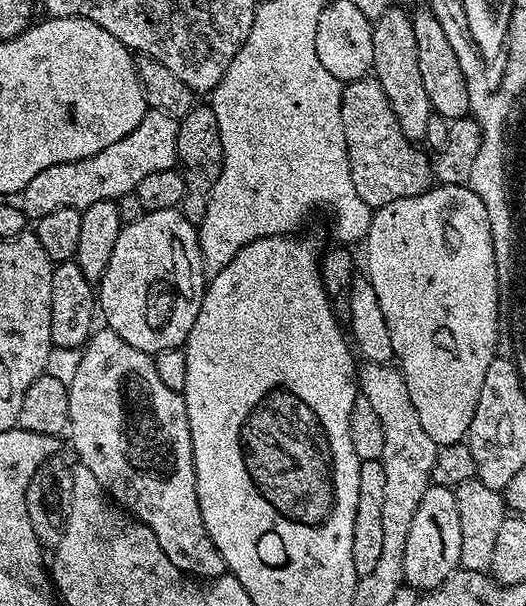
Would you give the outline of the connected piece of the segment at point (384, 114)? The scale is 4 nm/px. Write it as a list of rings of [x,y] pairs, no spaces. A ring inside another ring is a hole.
[[[374,77],[358,79],[346,84],[341,97],[341,129],[345,129],[345,149],[349,157],[349,173],[353,181],[353,189],[357,189],[357,197],[365,201],[371,208],[384,207],[389,201],[397,201],[401,197],[413,197],[433,186],[433,163],[426,150],[418,151],[418,146],[401,133],[401,125],[389,105],[389,97],[385,97],[385,89]]]

